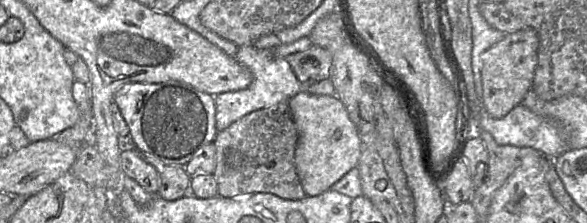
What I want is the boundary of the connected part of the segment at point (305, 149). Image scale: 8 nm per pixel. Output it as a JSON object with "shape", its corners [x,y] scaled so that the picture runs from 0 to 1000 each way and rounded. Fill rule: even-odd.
{"shape":[[[511,413],[492,448],[506,574],[503,753],[521,879],[540,879],[560,852],[600,753],[608,749],[617,641],[603,556],[574,430]]]}

